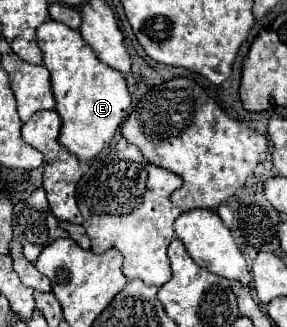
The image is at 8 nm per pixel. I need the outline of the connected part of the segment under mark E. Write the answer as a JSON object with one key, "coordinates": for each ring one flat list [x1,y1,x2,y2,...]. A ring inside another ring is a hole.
{"coordinates":[[46,21,38,27,38,45,44,55,44,67,50,71,52,91,56,97,56,111,62,119,60,143,80,161,94,159,116,135,120,123,128,117,130,95,122,73,98,61,96,53,86,45,80,31,68,25]]}

